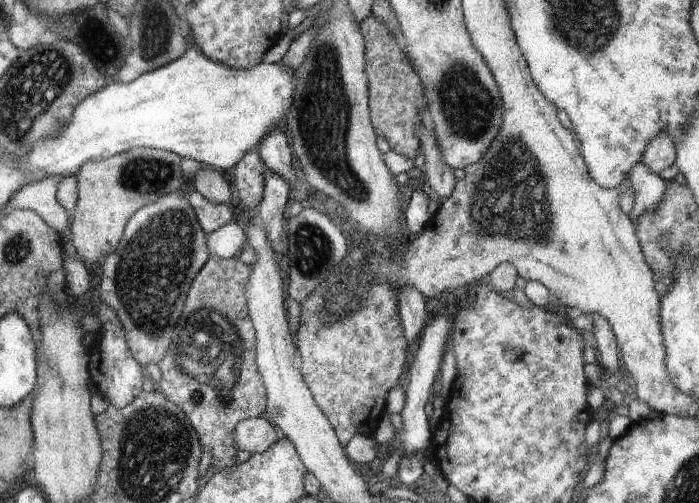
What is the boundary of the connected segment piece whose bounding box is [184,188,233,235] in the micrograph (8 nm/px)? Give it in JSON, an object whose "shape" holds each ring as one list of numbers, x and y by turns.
{"shape":[[194,188,187,189,184,196,206,235,233,222,233,211,228,205,212,204]]}

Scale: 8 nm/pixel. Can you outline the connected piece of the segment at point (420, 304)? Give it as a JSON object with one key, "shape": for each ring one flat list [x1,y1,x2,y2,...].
{"shape":[[412,286,400,288,398,292,398,312,401,314,404,336,409,344,420,339,424,326,428,324,425,302,424,296]]}

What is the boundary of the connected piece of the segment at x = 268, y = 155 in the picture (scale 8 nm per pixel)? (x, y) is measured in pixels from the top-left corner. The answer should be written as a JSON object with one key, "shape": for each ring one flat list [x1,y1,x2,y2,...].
{"shape":[[272,128,272,132,268,132,268,136,264,136,264,140,260,140,258,153,265,167,278,174,290,186,296,181,296,173,292,167,296,159,293,156,291,145,286,139,286,133,285,129]]}

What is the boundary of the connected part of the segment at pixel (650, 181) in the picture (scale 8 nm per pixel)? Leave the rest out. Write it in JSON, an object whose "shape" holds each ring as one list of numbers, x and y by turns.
{"shape":[[642,161,636,162,632,166,632,172,628,174,627,180,630,181,632,192,635,196,634,206,628,215,630,222,637,226,637,219,642,214,656,212,656,206,664,200,666,184,659,174,650,172,642,164]]}

